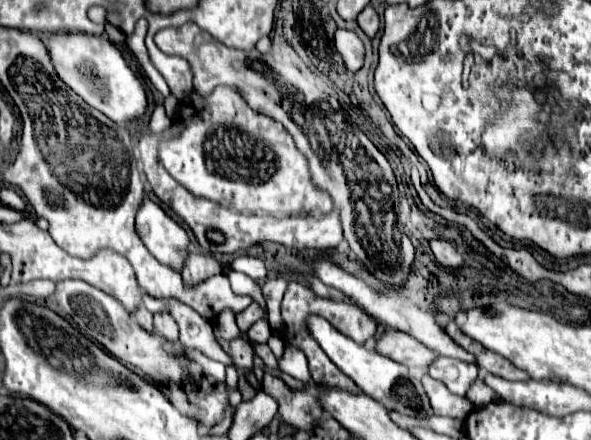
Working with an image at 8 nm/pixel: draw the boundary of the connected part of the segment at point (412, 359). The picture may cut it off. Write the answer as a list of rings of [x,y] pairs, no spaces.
[[[386,331],[380,341],[376,341],[376,351],[406,365],[406,367],[420,367],[428,369],[434,363],[436,355],[426,345],[416,341],[406,333],[392,333]]]

